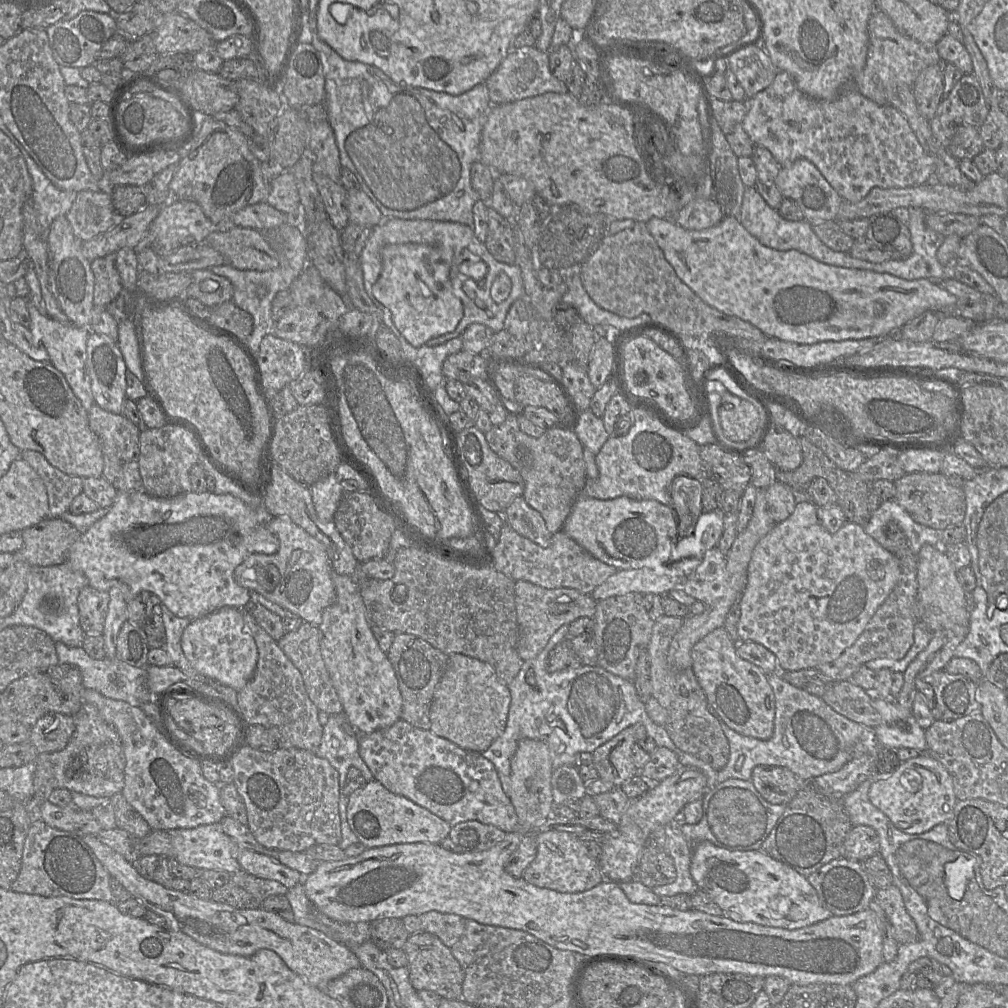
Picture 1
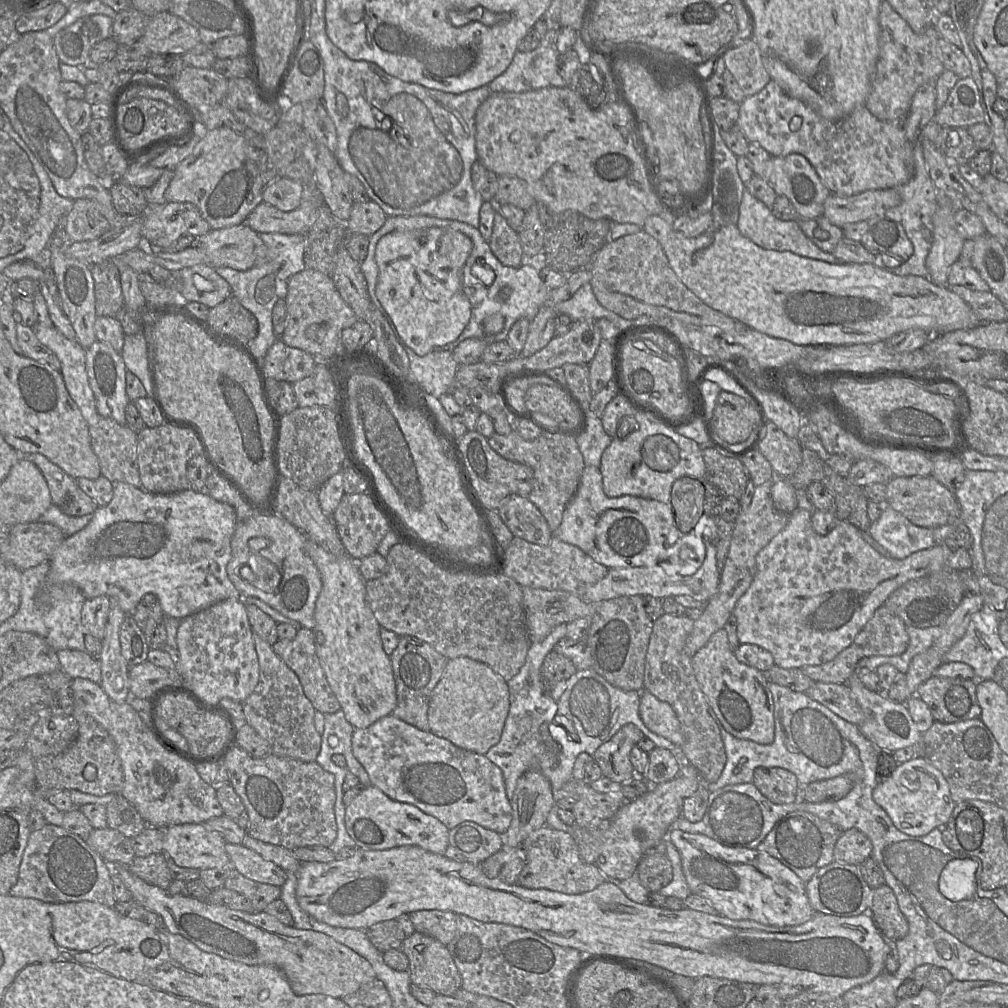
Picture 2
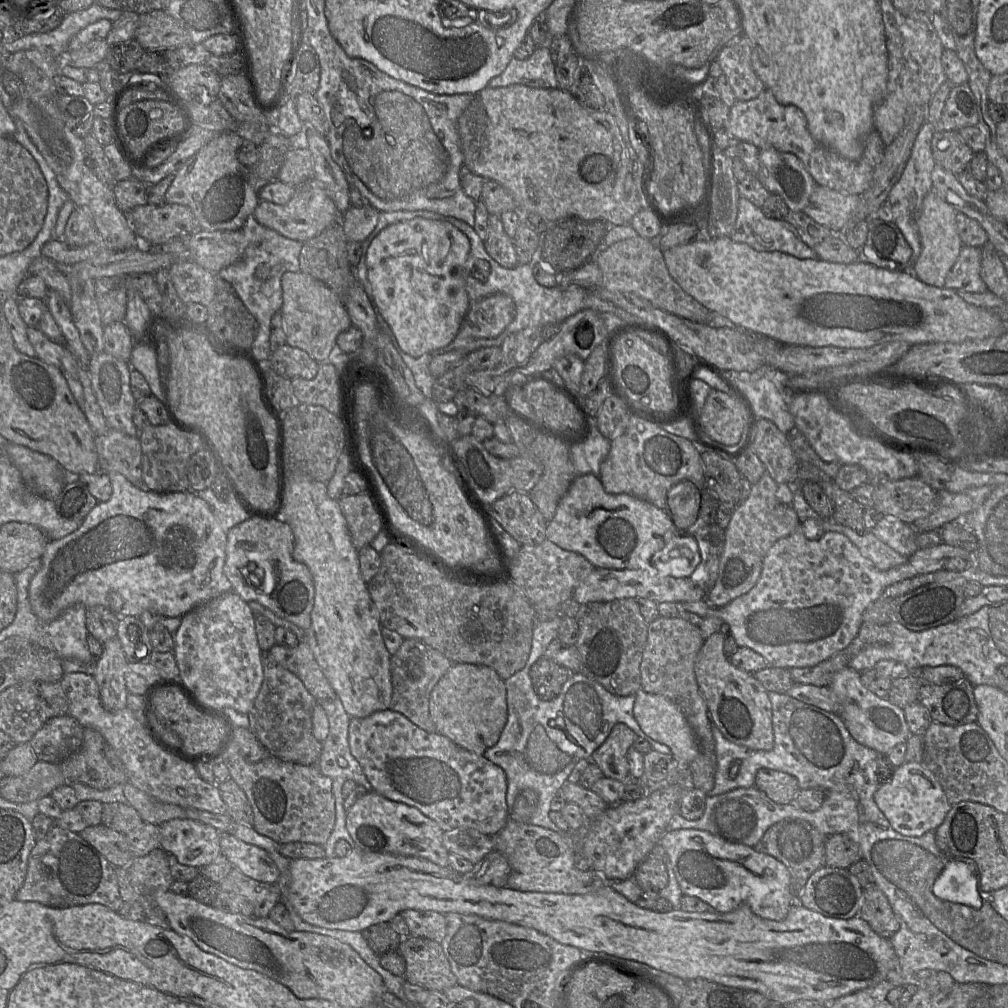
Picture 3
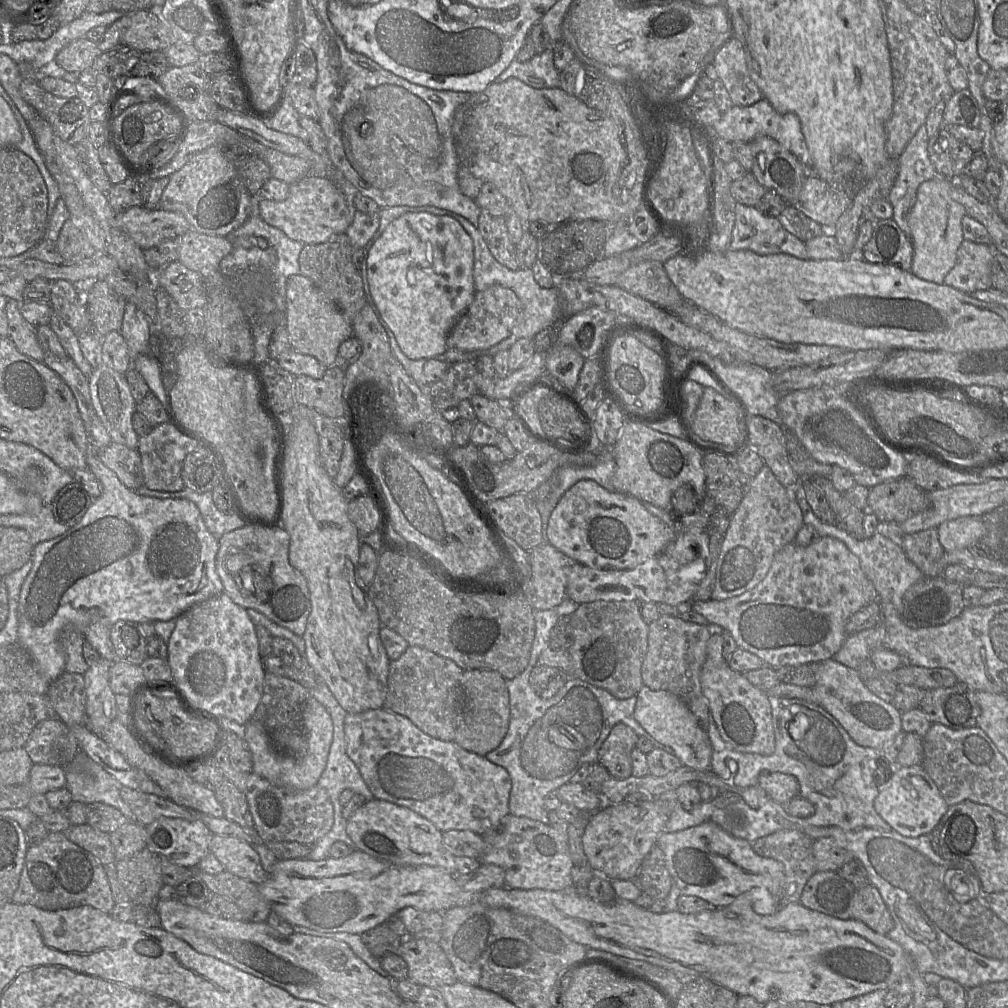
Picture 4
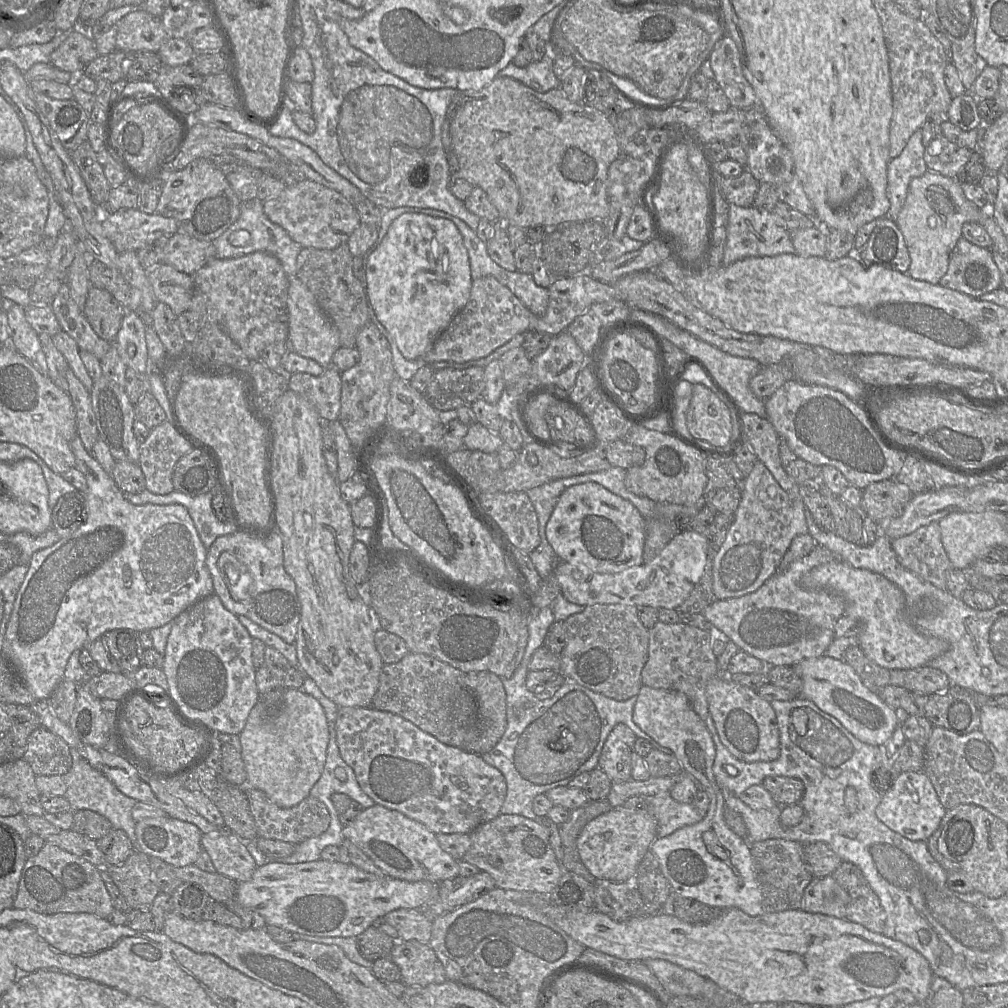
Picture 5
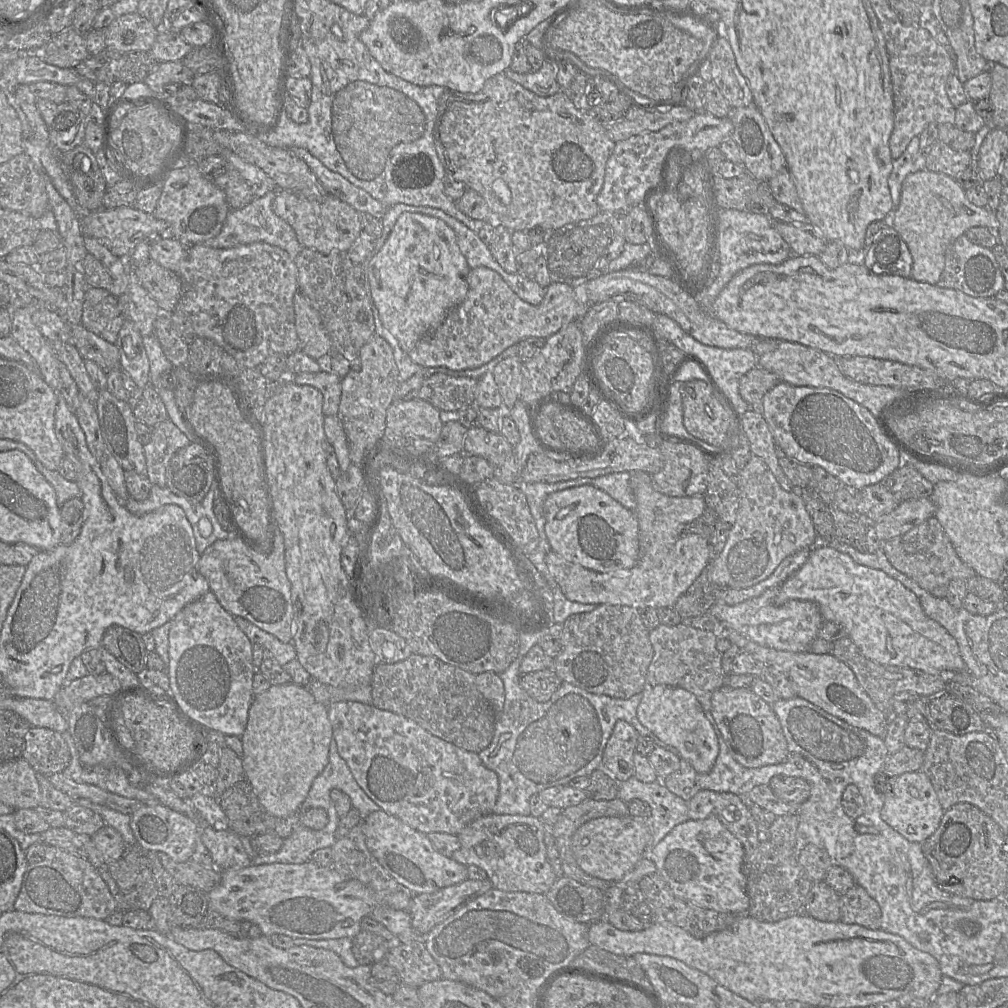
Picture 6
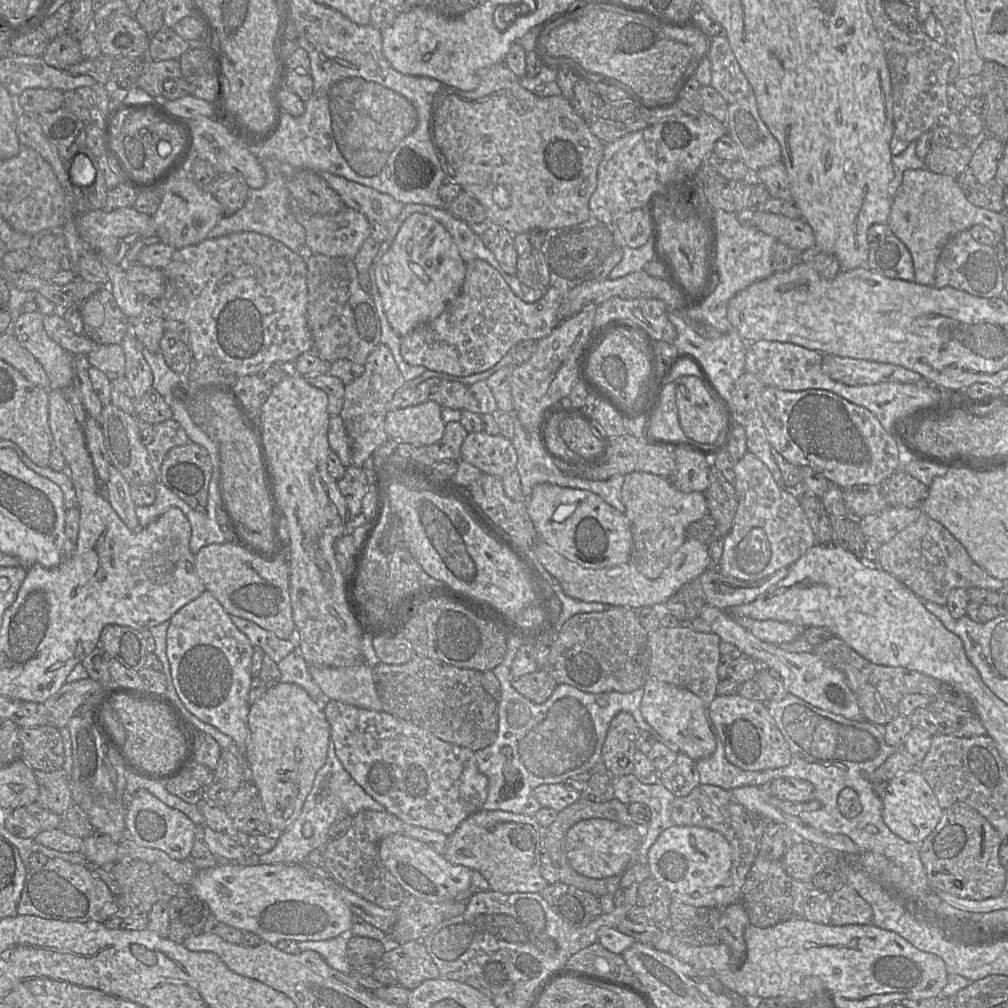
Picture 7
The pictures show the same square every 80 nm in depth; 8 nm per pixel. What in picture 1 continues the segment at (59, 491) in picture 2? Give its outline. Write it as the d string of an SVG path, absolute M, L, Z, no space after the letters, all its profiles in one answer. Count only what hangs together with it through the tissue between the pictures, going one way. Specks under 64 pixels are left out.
M22 451L20 458L33 468L46 487L49 502L48 518L56 519L68 512L73 499L83 492L85 478L65 474L36 451Z

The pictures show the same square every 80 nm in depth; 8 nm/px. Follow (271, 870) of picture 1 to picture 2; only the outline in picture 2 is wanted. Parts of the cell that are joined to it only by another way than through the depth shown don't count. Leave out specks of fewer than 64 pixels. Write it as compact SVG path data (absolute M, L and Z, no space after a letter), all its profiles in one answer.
M228 842L225 845L225 850L230 859L230 868L234 868L243 876L256 882L279 887L285 883L287 872L254 850L242 844Z

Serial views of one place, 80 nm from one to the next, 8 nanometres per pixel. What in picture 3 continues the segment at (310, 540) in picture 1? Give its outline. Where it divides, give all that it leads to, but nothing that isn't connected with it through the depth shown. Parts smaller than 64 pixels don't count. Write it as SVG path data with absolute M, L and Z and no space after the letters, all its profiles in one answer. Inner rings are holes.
M247 518L227 532L224 574L232 585L232 590L245 602L256 601L303 630L311 625L311 611L314 602L314 583L308 567L293 558L294 534L289 524L283 520L263 520ZM249 562L257 567L260 586L253 588L244 581L242 569Z

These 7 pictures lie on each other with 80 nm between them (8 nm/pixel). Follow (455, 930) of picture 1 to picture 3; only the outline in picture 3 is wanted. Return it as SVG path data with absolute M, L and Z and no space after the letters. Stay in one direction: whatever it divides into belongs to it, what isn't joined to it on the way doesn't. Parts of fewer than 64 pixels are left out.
M404 910L399 913L406 921L410 935L440 943L446 936L445 915L437 911Z

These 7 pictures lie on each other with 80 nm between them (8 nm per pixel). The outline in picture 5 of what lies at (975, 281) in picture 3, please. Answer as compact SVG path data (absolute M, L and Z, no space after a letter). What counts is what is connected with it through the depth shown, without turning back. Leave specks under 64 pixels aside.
M962 236L950 253L948 270L939 284L978 298L1001 287L992 249L974 245Z

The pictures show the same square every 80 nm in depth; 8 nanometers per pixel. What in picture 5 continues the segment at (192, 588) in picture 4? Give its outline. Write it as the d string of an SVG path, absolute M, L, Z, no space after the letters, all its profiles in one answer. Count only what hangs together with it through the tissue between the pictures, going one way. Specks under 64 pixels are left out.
M78 434L71 440L70 448L75 457L74 467L82 472L87 480L87 491L85 493L86 519L73 534L60 539L45 549L37 551L29 560L28 571L17 593L13 610L9 617L2 650L2 657L10 663L17 677L37 700L47 700L58 684L64 679L67 662L74 651L87 648L90 643L102 638L106 632L114 629L142 632L162 627L172 622L177 616L198 601L214 594L213 580L206 566L208 550L200 540L188 510L180 504L131 504L125 499L124 493L116 485L111 475L101 467L93 454L90 454L86 450Z

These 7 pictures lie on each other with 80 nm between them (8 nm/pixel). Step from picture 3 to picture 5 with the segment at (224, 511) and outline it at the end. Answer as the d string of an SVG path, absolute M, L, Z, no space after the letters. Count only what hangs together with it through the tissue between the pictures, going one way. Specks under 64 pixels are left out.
M148 490L137 494L123 493L125 499L134 505L180 504L184 506L207 550L218 537L236 532L235 526L230 521L222 522L216 517L212 509L213 495L210 491L198 496L189 496L178 491L164 495L154 494Z

